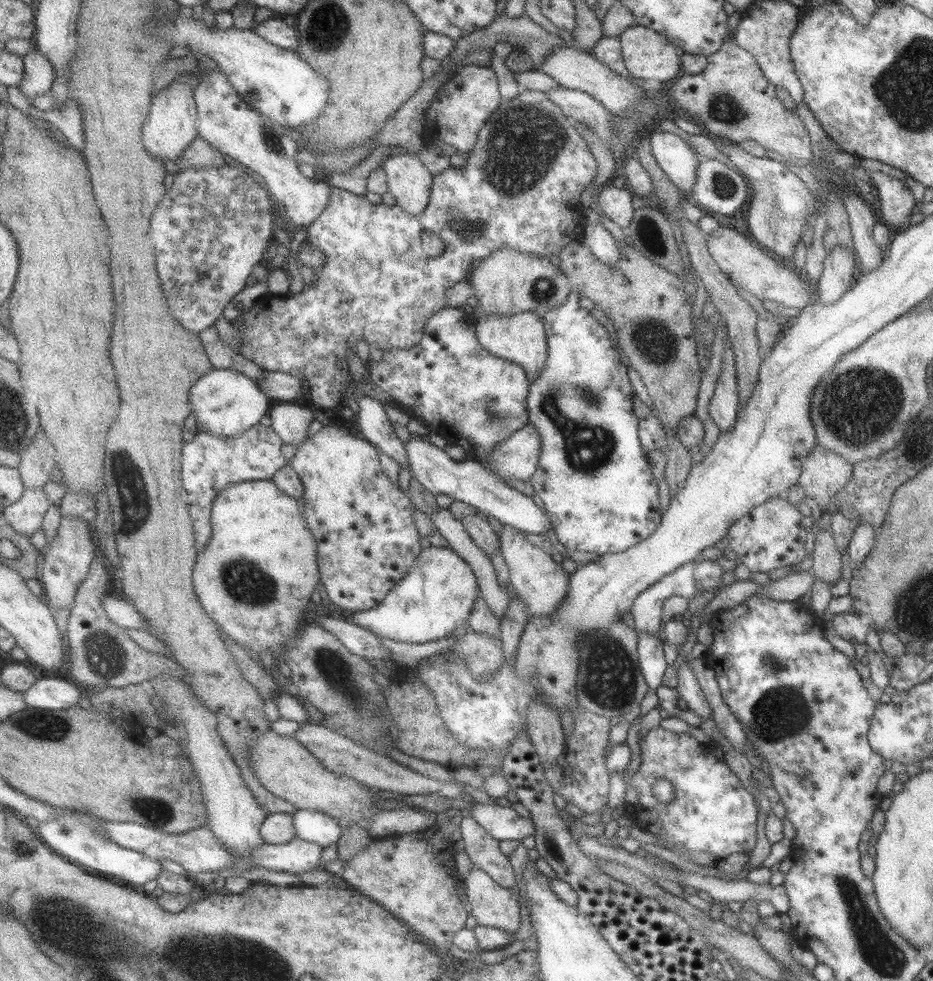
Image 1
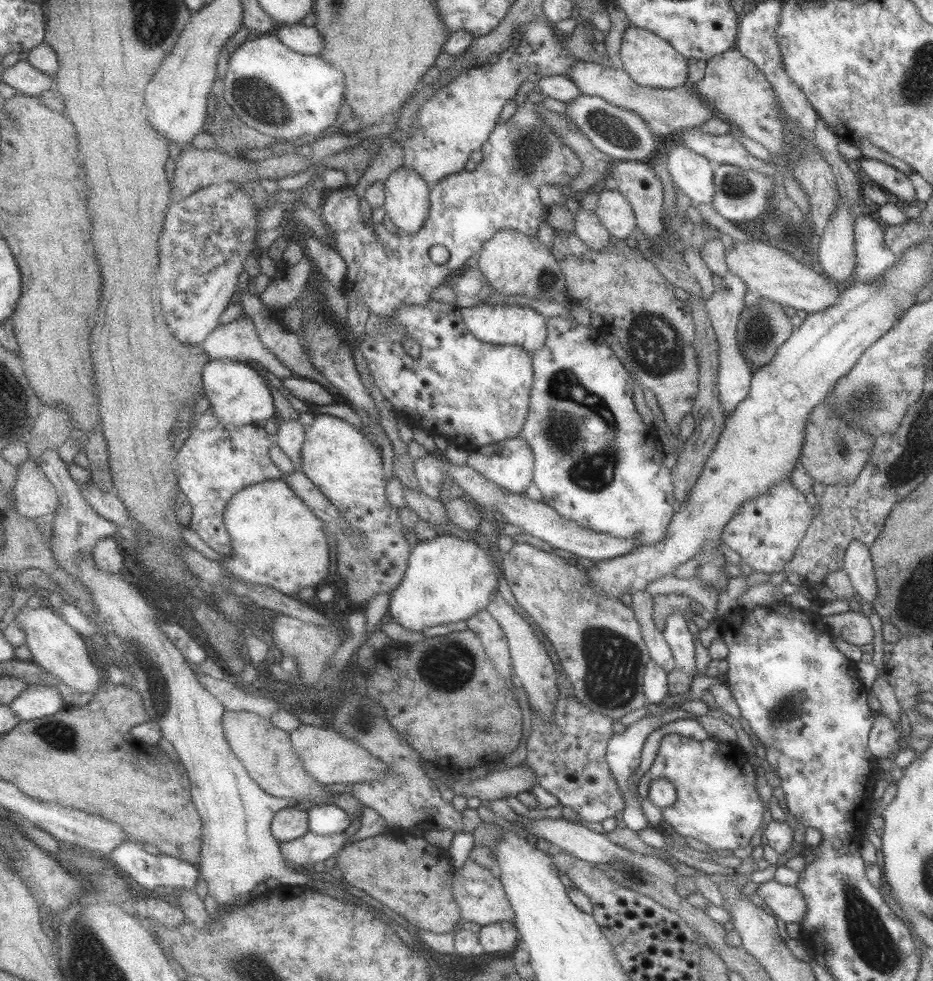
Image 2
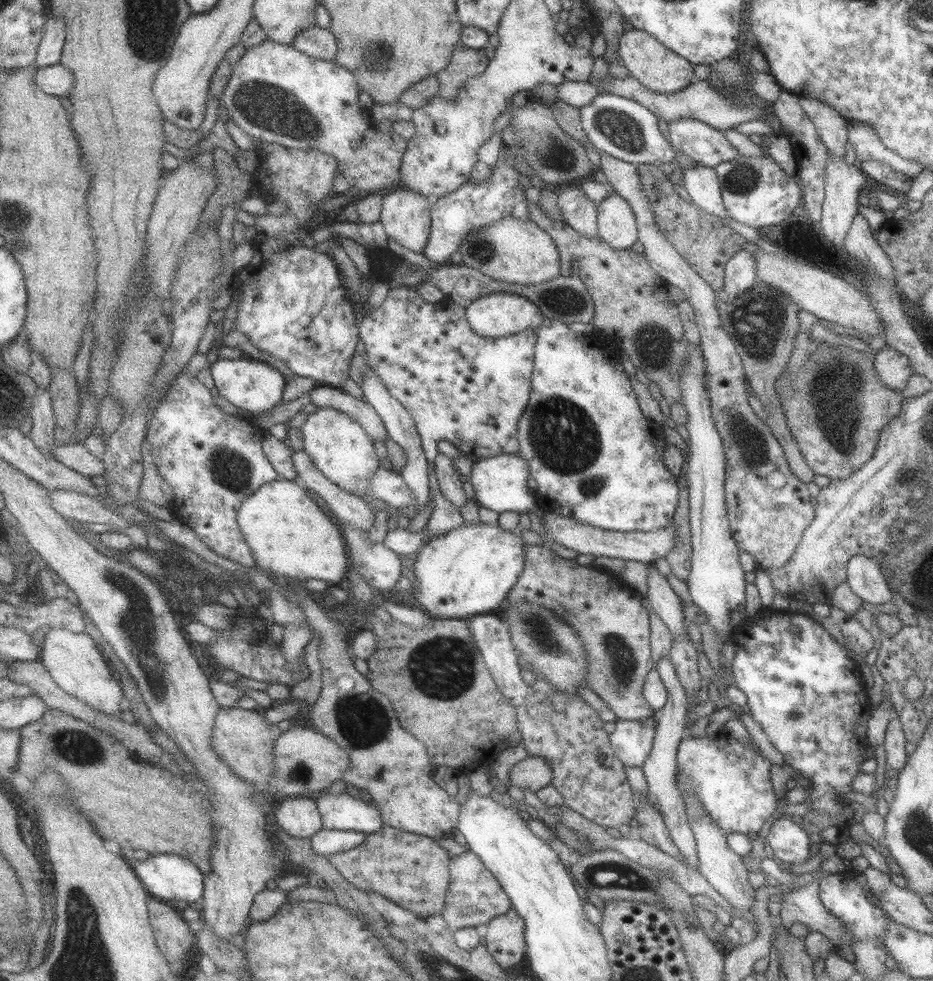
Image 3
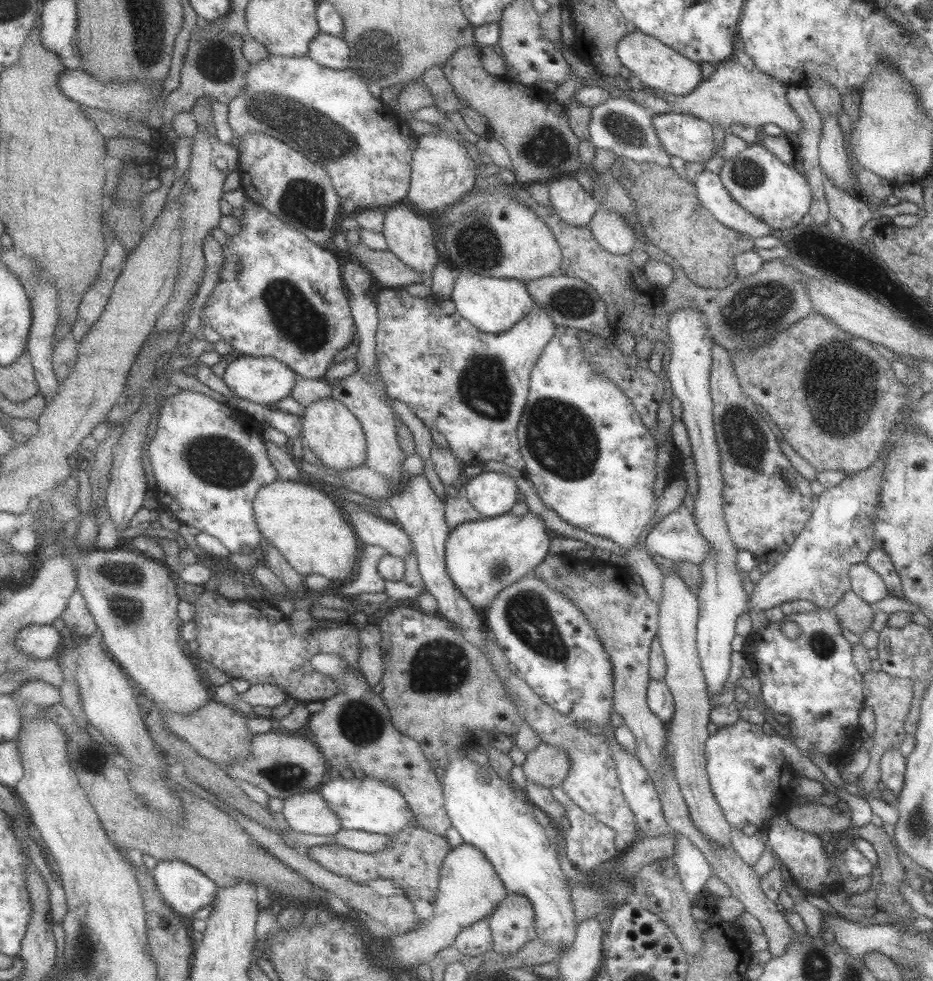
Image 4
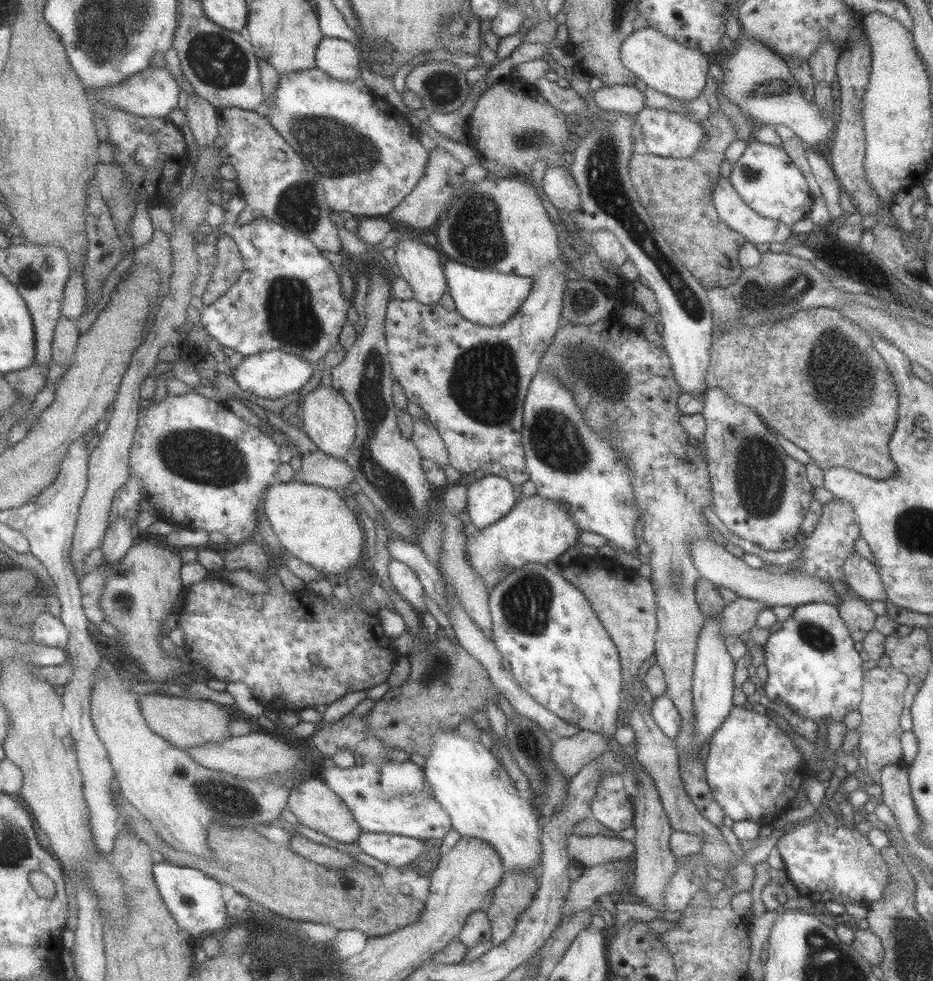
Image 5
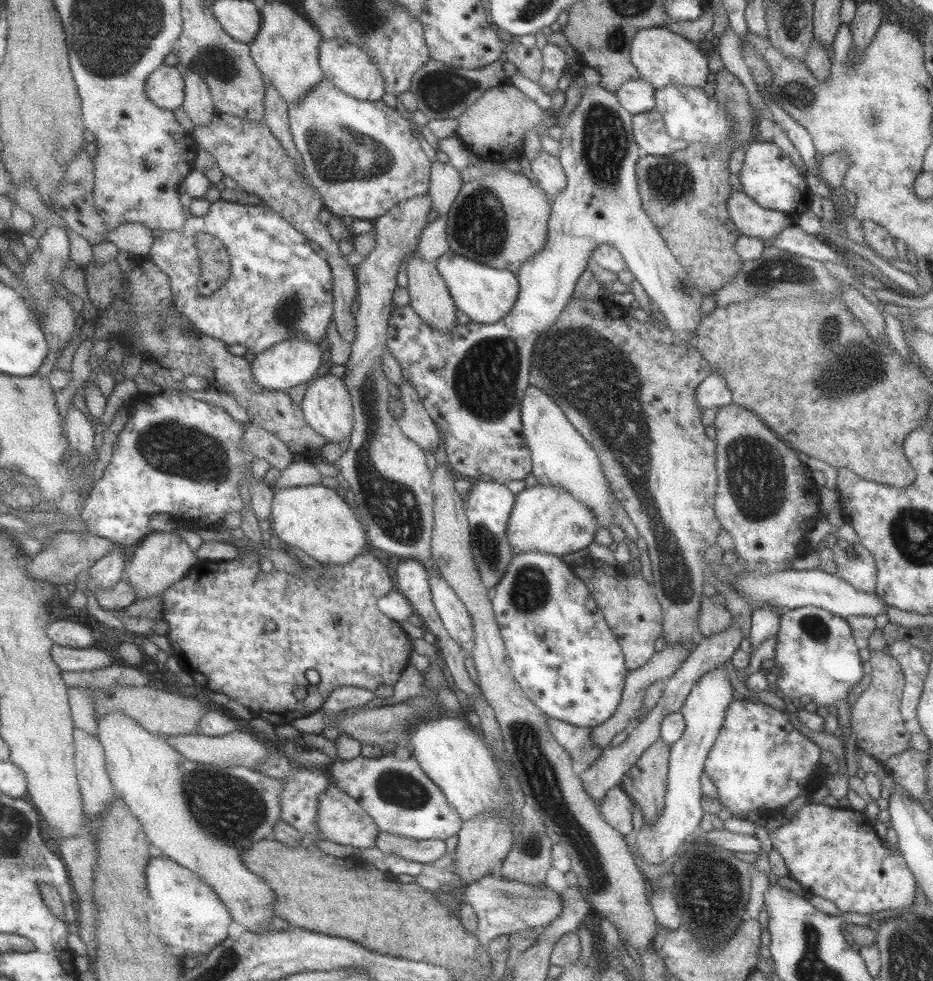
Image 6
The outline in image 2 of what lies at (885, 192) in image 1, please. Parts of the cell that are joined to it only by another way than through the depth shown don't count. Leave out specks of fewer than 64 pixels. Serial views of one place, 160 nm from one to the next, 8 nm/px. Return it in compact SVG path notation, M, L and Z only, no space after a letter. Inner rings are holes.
M865 157L857 160L857 164L860 168L860 176L897 197L903 202L903 205L915 202L914 187L904 172L884 162Z

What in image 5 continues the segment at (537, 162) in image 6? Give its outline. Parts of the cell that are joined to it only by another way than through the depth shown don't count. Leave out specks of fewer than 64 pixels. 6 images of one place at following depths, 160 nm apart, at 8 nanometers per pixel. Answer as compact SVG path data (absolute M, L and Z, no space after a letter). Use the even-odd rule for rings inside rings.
M566 165L547 166L544 173L541 189L549 202L569 214L577 210L580 205L579 192Z

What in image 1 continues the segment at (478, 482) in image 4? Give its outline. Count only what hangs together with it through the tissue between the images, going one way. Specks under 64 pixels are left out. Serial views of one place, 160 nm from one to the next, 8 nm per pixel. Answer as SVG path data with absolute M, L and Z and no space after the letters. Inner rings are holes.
M525 423L519 430L498 444L493 452L486 456L493 474L501 480L529 480L535 472L541 450L539 433L535 427Z

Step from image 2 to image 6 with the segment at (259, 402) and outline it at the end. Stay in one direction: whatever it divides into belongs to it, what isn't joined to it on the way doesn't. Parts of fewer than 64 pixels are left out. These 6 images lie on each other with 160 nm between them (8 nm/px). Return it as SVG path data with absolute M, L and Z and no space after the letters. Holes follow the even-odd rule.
M306 340L279 341L255 355L250 362L250 373L254 382L265 390L285 391L298 384L312 380L321 364L323 343L313 344Z

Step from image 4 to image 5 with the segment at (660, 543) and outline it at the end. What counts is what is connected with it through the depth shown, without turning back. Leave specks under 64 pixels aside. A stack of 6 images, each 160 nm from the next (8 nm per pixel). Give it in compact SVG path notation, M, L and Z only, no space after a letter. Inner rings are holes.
M711 538L707 540L695 540L689 546L689 557L693 567L699 573L699 577L710 580L717 587L729 589L738 598L747 600L755 600L761 604L767 604L767 607L788 606L797 607L803 604L831 604L831 606L839 606L841 599L833 593L833 589L823 583L818 578L811 575L801 575L797 572L786 572L785 574L770 574L766 570L750 568L740 558L735 558L725 550L724 547L718 546Z

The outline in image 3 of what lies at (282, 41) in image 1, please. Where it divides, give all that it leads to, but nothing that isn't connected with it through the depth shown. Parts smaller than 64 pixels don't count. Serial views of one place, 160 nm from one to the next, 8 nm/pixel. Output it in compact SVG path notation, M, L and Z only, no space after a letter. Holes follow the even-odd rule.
M311 25L298 32L293 37L291 46L294 50L320 60L334 62L337 54L337 41L335 36L327 28L319 28L317 25Z

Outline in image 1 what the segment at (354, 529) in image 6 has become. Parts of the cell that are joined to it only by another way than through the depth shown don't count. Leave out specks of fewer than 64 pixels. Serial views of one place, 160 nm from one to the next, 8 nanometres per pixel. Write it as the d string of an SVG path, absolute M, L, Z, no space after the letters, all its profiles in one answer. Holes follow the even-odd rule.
M269 479L248 480L228 484L222 488L212 500L210 508L211 538L203 550L197 551L195 566L193 566L193 591L197 594L197 601L205 611L205 614L220 628L220 632L234 640L241 648L252 650L257 655L261 652L269 652L272 658L281 661L281 655L294 644L294 638L298 637L298 630L309 621L307 603L317 591L319 569L315 561L315 541L311 533L305 529L305 521L302 517L302 507L298 500L283 494Z

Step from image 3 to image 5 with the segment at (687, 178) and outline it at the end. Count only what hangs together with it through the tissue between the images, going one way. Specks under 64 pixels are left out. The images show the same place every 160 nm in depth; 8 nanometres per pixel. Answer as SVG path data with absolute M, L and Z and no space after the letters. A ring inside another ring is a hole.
M719 177L711 190L711 200L717 216L731 230L738 232L746 242L763 249L771 242L786 242L790 227L770 218L755 214L737 195L729 180Z

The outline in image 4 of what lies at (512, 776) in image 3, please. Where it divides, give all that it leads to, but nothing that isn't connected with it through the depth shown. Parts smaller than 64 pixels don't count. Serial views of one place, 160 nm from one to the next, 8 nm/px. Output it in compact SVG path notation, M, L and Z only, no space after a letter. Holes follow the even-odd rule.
M540 742L526 753L521 768L527 781L550 788L561 784L567 776L569 765L564 750Z

